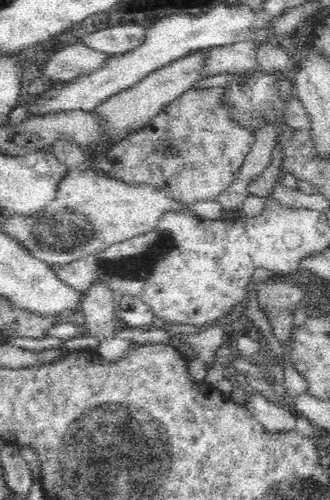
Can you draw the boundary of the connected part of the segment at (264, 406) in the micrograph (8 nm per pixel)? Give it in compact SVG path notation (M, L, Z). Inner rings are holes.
M254 391L244 404L252 416L262 424L267 431L292 432L296 431L297 418L293 412L283 406L276 406L262 392Z

